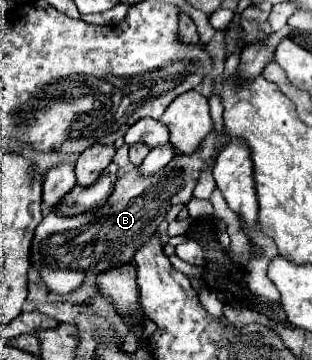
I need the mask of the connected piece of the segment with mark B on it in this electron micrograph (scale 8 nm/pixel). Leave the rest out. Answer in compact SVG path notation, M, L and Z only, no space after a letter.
M215 132L205 138L199 152L173 158L167 166L173 174L165 172L165 178L161 178L161 174L155 174L155 178L139 178L139 172L131 170L115 182L115 190L103 206L77 216L49 212L37 226L31 244L31 266L39 270L47 288L57 294L69 294L79 288L87 276L99 276L111 268L135 264L135 252L155 236L165 212L173 204L189 202L195 178L199 178L201 168L209 164L207 160L211 160L213 150Z

